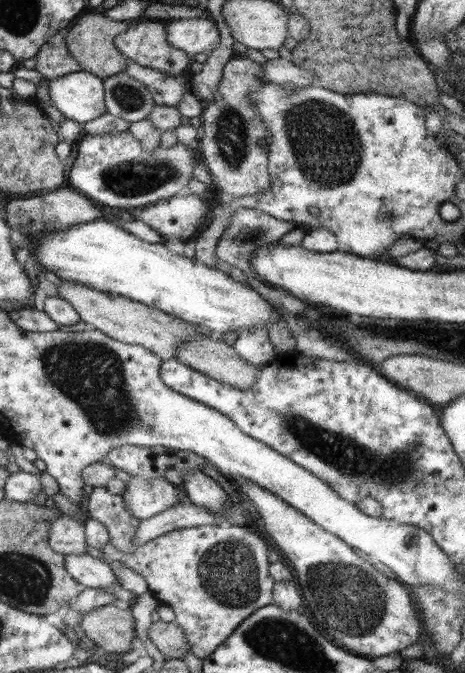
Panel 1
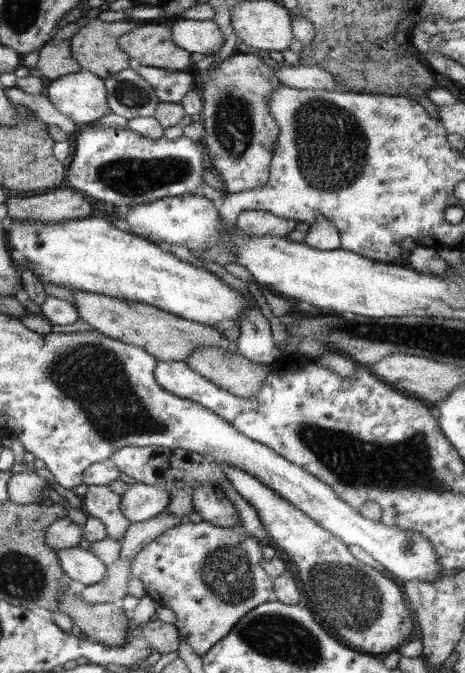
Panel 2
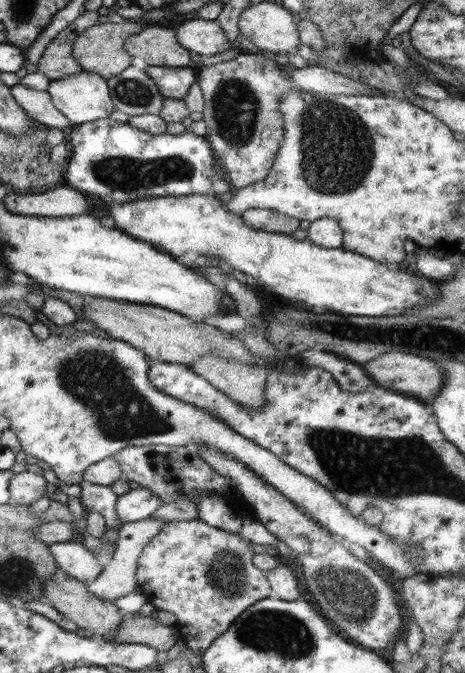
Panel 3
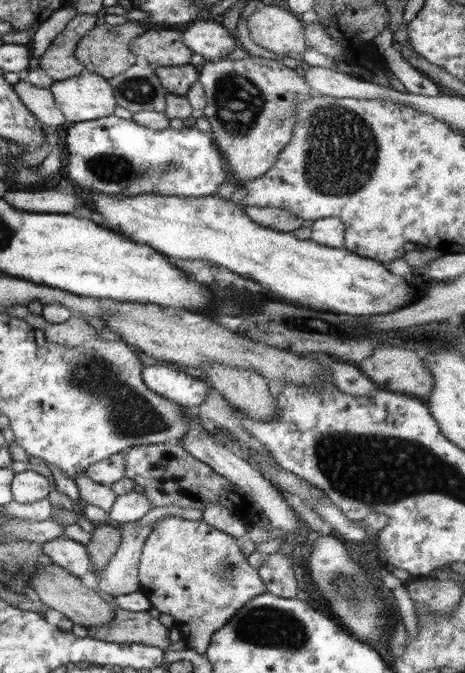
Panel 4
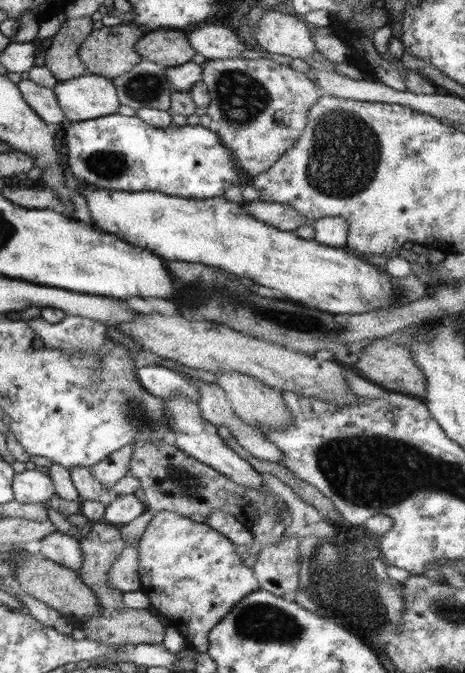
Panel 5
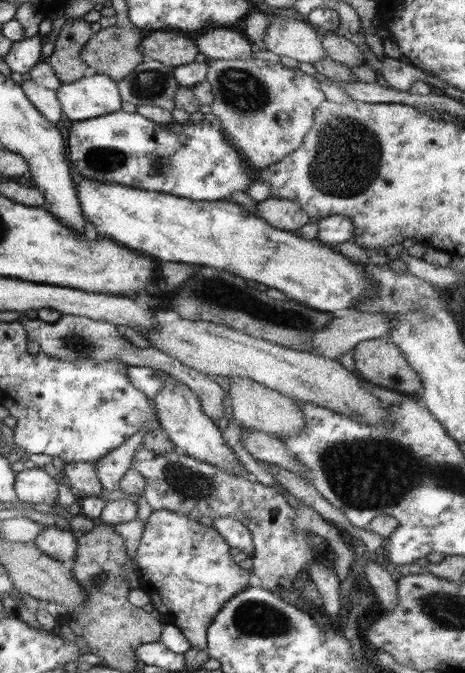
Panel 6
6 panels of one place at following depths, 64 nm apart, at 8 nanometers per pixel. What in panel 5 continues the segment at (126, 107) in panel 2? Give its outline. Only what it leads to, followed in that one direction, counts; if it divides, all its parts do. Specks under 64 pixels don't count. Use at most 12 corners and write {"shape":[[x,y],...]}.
{"shape":[[142,57],[112,79],[121,104],[169,111],[166,69]]}

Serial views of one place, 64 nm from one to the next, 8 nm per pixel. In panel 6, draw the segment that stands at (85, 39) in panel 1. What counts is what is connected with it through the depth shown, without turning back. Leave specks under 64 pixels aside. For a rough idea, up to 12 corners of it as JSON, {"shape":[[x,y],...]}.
{"shape":[[117,25],[93,33],[81,52],[90,72],[116,83],[139,64],[146,32]]}

